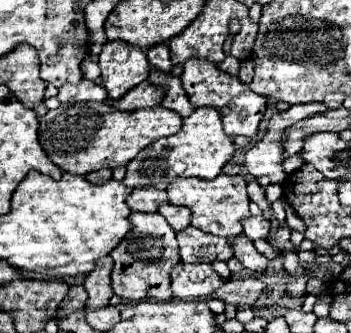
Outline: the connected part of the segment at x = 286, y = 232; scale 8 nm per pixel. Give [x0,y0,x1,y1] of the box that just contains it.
[269,224,301,254]

